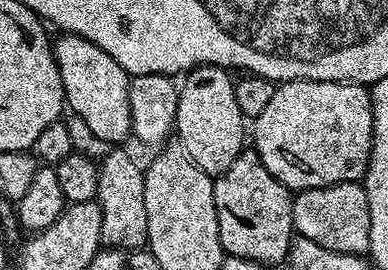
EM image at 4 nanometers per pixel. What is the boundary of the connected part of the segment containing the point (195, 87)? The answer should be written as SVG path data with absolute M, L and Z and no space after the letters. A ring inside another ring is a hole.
M198 65L182 78L178 90L177 111L173 118L173 129L179 132L178 144L211 178L229 171L233 159L245 152L243 124L245 118L241 107L237 107L235 81L222 65Z

